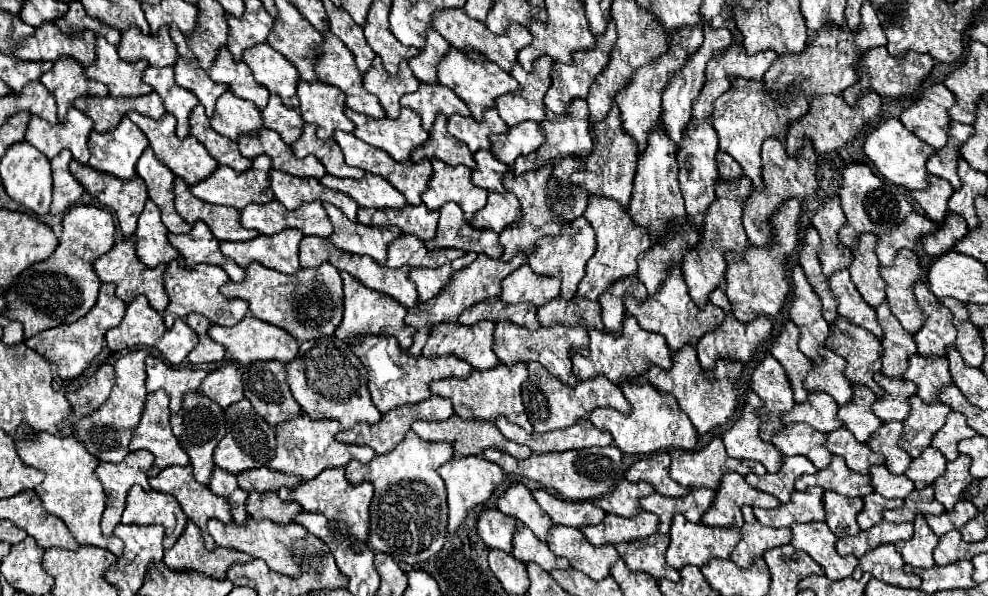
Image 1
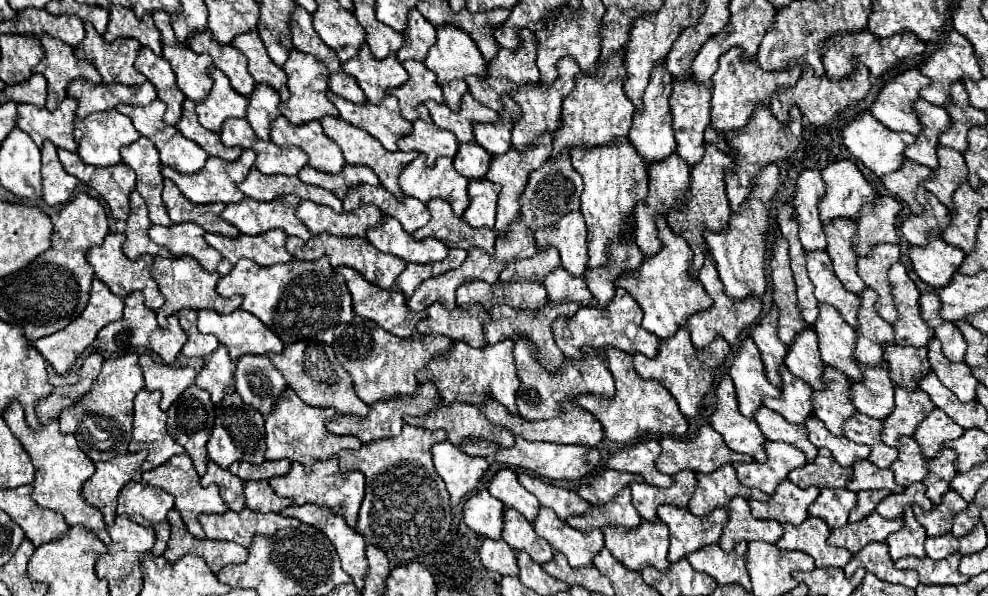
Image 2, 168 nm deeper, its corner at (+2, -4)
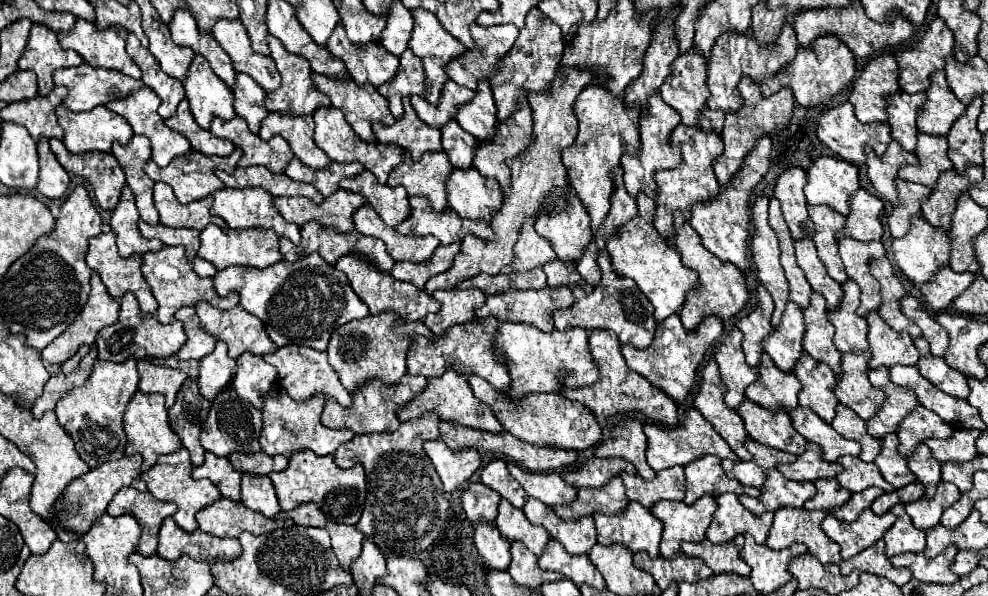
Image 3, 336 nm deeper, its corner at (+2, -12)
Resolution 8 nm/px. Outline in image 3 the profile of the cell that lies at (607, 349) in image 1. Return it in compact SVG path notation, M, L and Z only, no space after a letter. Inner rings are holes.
M602 251L598 259L600 259L598 263L600 263L600 271L602 271L602 283L598 287L594 287L594 291L590 295L584 295L582 287L572 289L574 303L572 303L572 307L554 313L554 327L558 331L566 331L572 327L582 327L586 331L604 329L604 331L616 333L616 337L622 345L630 343L636 349L650 347L650 343L654 339L654 331L656 331L656 319L652 315L654 313L652 303L640 293L640 289L636 287L636 283L632 279L618 277L612 271L610 257L606 251Z

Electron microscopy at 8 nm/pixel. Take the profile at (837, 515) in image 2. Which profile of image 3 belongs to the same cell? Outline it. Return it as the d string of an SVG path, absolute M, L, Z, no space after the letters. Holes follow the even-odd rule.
M820 479L820 483L814 483L816 485L816 495L814 499L810 499L808 503L804 503L804 509L820 509L820 511L826 511L830 513L830 509L836 509L836 507L842 507L842 503L848 503L848 499L852 497L850 491L846 491L844 487L840 487L836 483L836 479Z

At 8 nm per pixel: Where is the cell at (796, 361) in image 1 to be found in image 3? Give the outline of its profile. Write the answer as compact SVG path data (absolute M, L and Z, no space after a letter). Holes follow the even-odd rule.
M762 285L758 287L758 299L760 299L758 307L752 313L746 313L746 315L738 317L738 321L736 321L736 327L744 333L742 349L744 349L746 361L752 367L760 365L760 355L764 353L760 343L764 343L764 339L768 337L768 331L772 331L770 317L772 317L772 311L774 311L772 297L768 295L768 291Z

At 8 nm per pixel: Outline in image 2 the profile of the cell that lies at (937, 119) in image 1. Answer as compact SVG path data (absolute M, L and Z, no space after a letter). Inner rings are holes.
M916 67L898 73L884 83L876 101L870 105L870 113L892 131L920 135L920 123L910 109L916 97L920 97L920 87L926 87L926 83L928 77L924 77Z

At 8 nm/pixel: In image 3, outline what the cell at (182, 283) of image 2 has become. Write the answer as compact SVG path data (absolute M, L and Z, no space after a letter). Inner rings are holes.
M162 247L160 251L156 253L146 253L144 259L142 259L142 275L144 279L148 281L156 301L158 301L158 311L156 311L156 317L160 323L170 323L174 319L174 313L180 309L180 307L188 307L188 305L196 305L200 301L206 301L210 303L212 307L218 307L218 309L234 309L240 301L240 295L236 293L230 293L228 297L220 297L216 295L214 291L214 283L212 279L204 279L204 277L198 277L192 269L192 263L188 263L188 257L184 253L184 247Z

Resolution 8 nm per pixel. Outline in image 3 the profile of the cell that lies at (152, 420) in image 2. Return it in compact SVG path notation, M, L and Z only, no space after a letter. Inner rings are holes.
M142 391L134 393L132 401L128 403L128 407L124 411L124 431L128 437L126 455L140 453L144 457L142 471L148 471L158 461L160 455L168 455L182 447L180 439L172 433L172 429L168 425L168 413L164 409L164 395L160 395L160 393L154 393L154 395L146 395Z

